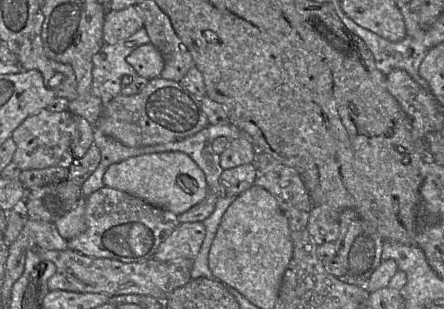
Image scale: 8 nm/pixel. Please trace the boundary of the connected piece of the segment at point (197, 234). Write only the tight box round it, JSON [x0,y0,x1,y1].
[153,222,205,262]

